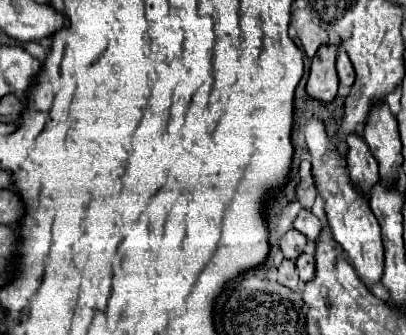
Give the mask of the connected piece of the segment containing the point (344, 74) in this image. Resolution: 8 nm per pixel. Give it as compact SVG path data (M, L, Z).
M339 48L339 54L337 54L337 72L339 72L339 82L343 86L351 86L355 82L355 70L353 70L353 64L349 60L349 56L345 54L343 48Z

